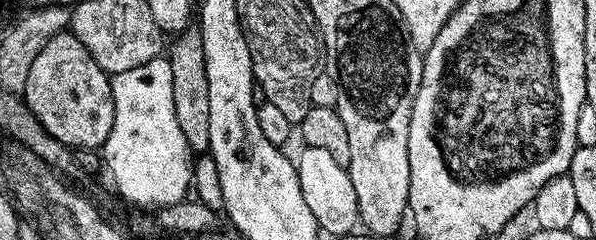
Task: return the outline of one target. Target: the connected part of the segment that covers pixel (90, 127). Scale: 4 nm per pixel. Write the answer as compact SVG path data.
M71 32L54 36L54 40L38 52L22 97L30 112L38 116L42 128L73 151L99 151L110 136L115 116L111 77L96 63L94 56L86 52L86 44Z

